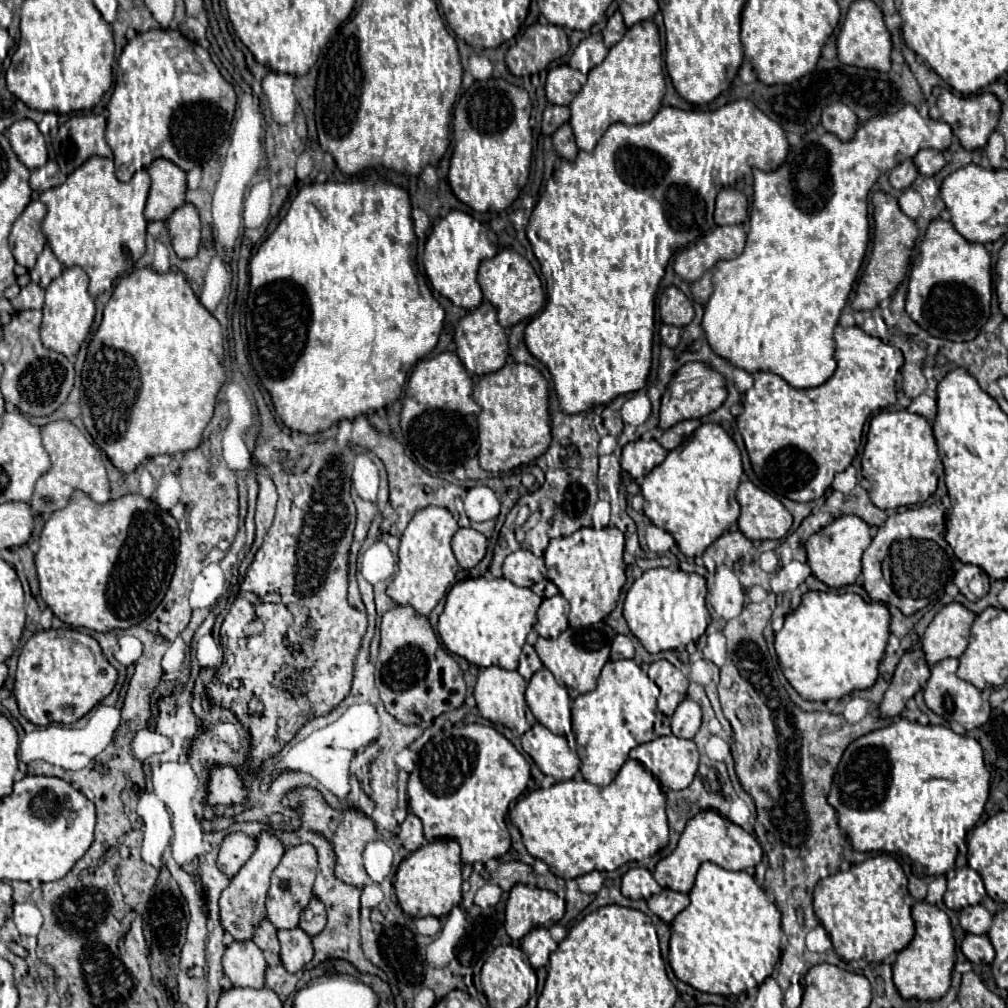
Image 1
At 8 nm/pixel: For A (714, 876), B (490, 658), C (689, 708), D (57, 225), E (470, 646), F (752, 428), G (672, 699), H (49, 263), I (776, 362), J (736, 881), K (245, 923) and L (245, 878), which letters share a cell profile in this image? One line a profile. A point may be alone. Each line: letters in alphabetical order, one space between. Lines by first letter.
A J
B E
C
D
F
G
H
I
K L

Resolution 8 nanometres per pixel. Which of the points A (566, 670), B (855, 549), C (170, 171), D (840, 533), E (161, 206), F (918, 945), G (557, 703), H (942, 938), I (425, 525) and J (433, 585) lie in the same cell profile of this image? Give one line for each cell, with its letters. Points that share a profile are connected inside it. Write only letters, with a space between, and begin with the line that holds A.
A
B D
C E
F H
G
I J

